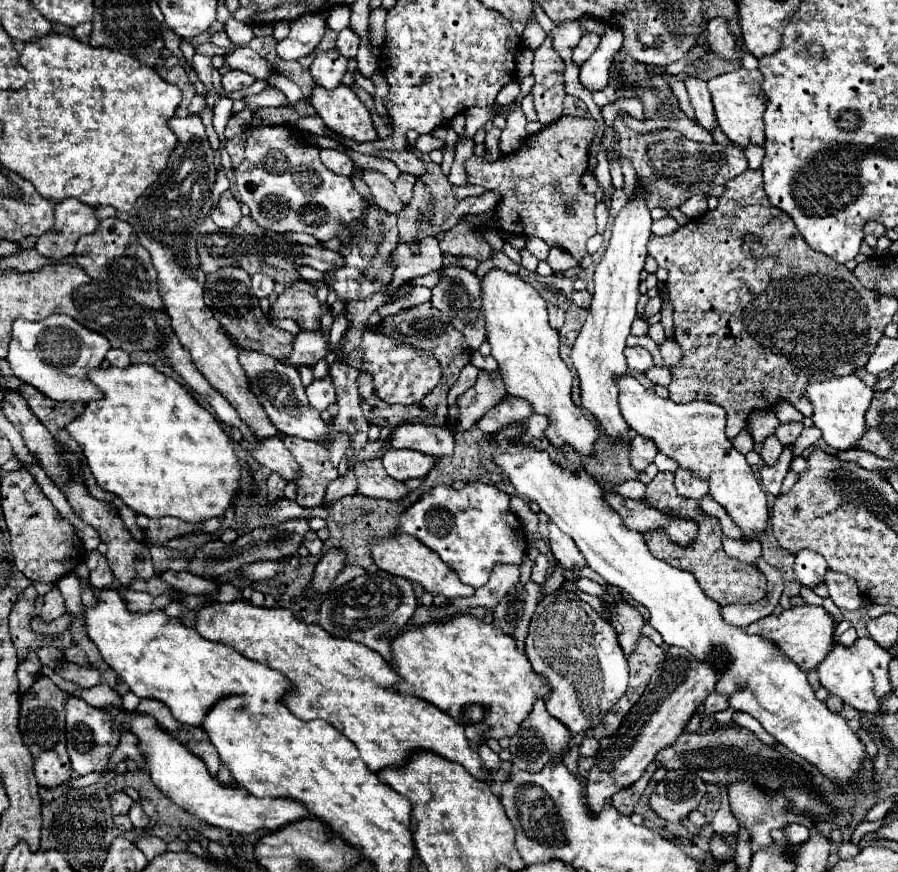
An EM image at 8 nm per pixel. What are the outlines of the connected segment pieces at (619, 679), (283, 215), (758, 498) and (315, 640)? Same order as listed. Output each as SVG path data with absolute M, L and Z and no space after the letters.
M558 591L556 595L546 595L540 599L536 613L530 621L526 637L526 655L534 671L548 681L550 695L544 699L548 713L560 719L572 733L580 733L600 725L606 711L616 705L628 685L628 663L616 639L614 627L572 591Z
M258 127L246 135L244 159L236 169L236 187L242 203L250 207L250 217L266 231L308 233L318 241L338 237L342 227L360 223L362 219L366 219L370 209L370 203L366 203L364 197L354 189L350 177L328 171L320 161L318 147L298 141L288 127Z
M628 373L622 375L622 377L616 377L616 385L618 385L618 391L620 391L618 403L620 403L620 409L622 409L622 417L626 419L630 429L636 431L638 435L646 437L646 439L652 439L656 443L658 451L668 455L670 459L674 459L682 469L688 469L696 477L704 479L708 483L708 495L712 495L714 501L718 501L726 509L726 513L740 527L744 537L758 539L760 535L764 535L766 527L768 527L766 493L758 485L750 465L746 463L744 453L740 453L734 447L732 439L724 431L726 429L726 411L720 405L714 405L714 403L708 403L708 401L692 401L692 403L686 403L686 405L678 405L670 399L662 399L652 389L646 389L636 377L632 377Z
M244 599L232 601L232 603L214 601L200 607L194 629L206 639L232 645L244 657L258 661L262 665L268 665L274 671L280 671L292 685L284 693L282 703L302 721L324 719L330 725L334 725L358 747L360 757L374 773L378 773L384 767L402 765L410 751L426 749L426 751L434 751L442 755L444 759L460 763L480 781L488 779L480 757L470 749L470 741L464 737L464 727L460 727L460 723L456 723L452 717L444 715L444 711L440 711L438 707L434 707L432 703L424 699L416 699L414 695L402 695L402 693L394 693L386 689L392 683L396 683L398 677L390 671L390 667L386 665L380 653L364 647L362 643L356 643L352 639L336 639L334 635L328 635L320 625L304 623L296 619L290 609L256 607Z

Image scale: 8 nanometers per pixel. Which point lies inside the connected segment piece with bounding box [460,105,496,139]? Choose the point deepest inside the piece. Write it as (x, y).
(475, 118)

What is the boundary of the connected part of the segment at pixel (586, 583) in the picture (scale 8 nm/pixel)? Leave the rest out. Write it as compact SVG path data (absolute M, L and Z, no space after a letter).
M578 577L578 589L580 591L584 591L584 593L590 593L590 595L604 595L604 589L602 589L602 585L598 585L596 581L590 581L590 579L586 579L586 577Z

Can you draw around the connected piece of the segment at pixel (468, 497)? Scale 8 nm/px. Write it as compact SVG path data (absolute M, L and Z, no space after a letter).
M472 481L460 491L450 485L436 485L398 515L396 535L406 533L422 541L456 571L462 583L476 589L488 581L492 565L522 563L526 555L526 533L520 521L510 513L508 503L510 495L490 483Z

